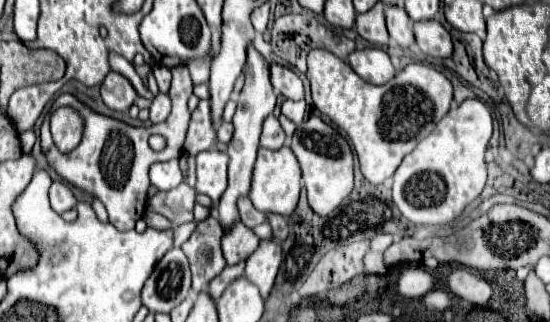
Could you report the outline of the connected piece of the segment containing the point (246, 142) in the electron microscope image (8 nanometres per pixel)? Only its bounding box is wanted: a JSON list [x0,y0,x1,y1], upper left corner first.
[218,44,276,228]

